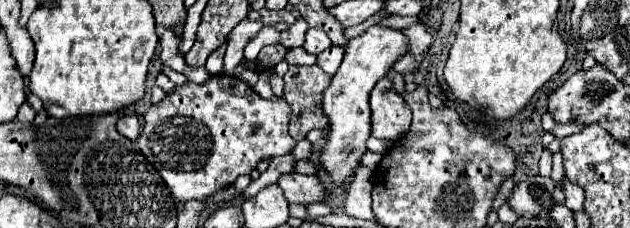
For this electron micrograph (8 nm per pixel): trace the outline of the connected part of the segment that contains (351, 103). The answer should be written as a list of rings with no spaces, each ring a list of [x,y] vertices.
[[[371,26],[363,34],[349,40],[345,48],[345,58],[333,76],[329,88],[323,92],[323,112],[329,116],[331,124],[327,128],[327,140],[321,154],[321,166],[329,172],[335,184],[347,184],[353,172],[361,166],[361,156],[365,154],[365,140],[371,134],[371,112],[369,94],[375,84],[387,76],[393,64],[407,54],[407,36],[401,30],[387,26]]]

